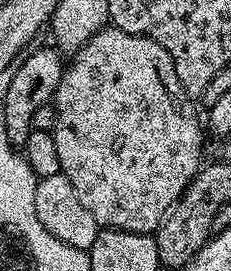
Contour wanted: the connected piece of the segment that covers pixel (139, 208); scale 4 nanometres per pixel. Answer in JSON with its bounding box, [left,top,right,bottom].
[52,28,204,235]

